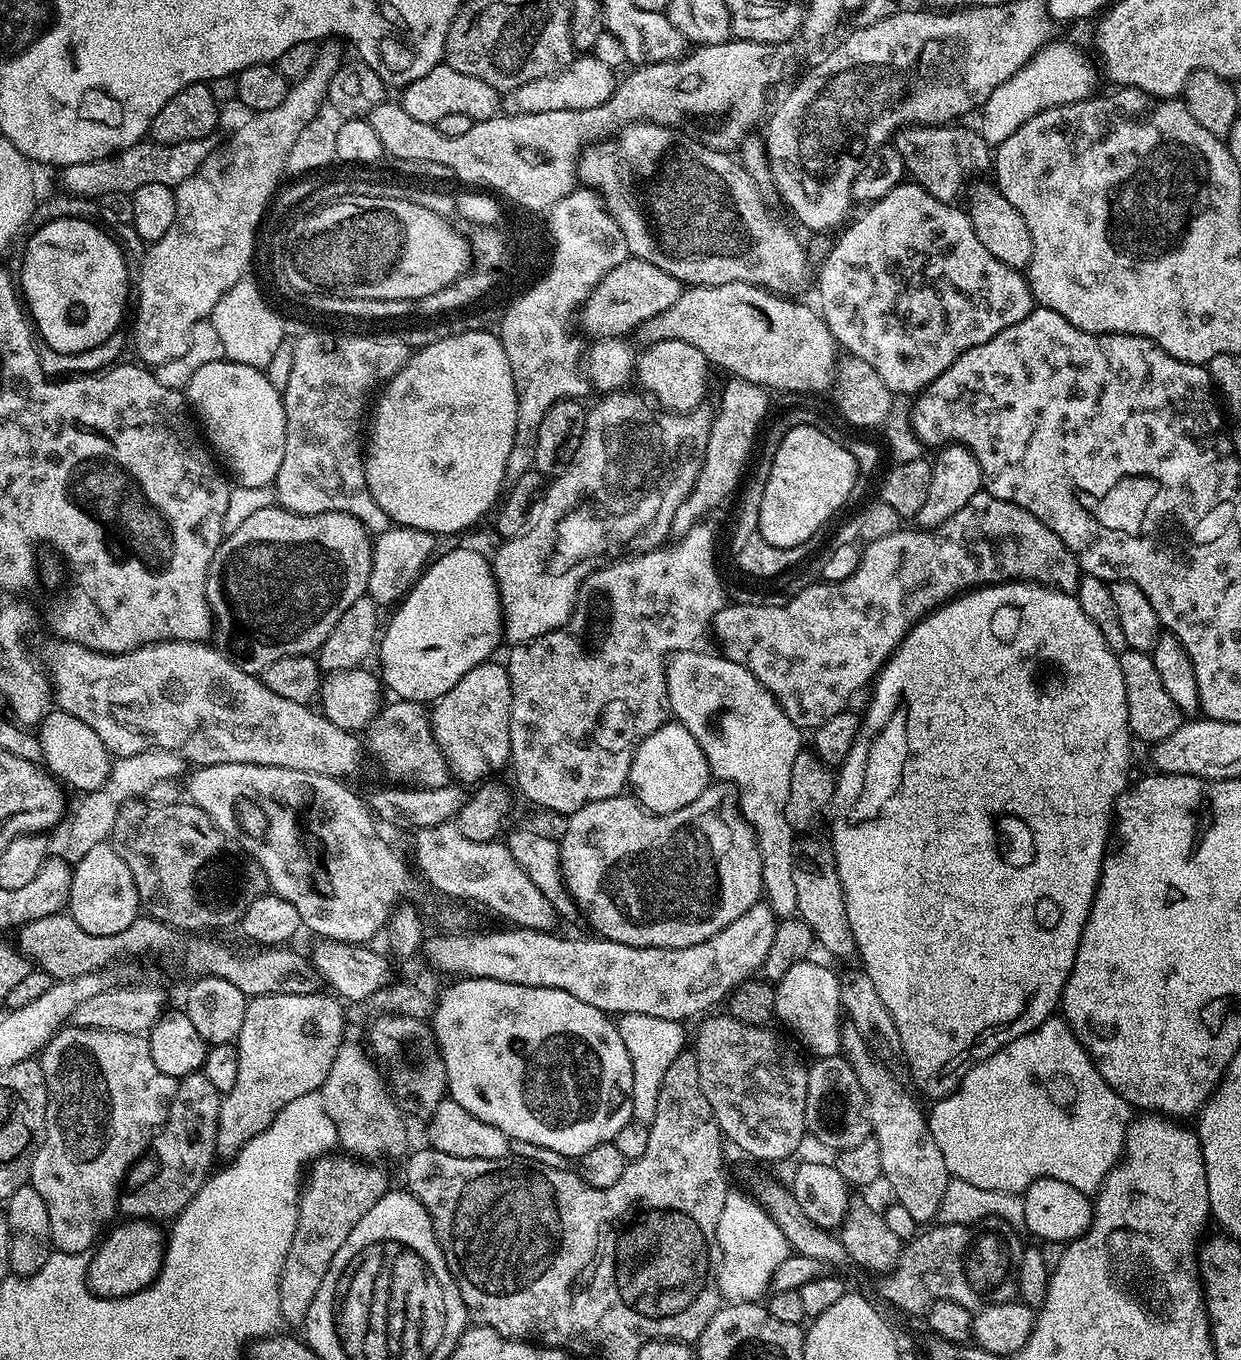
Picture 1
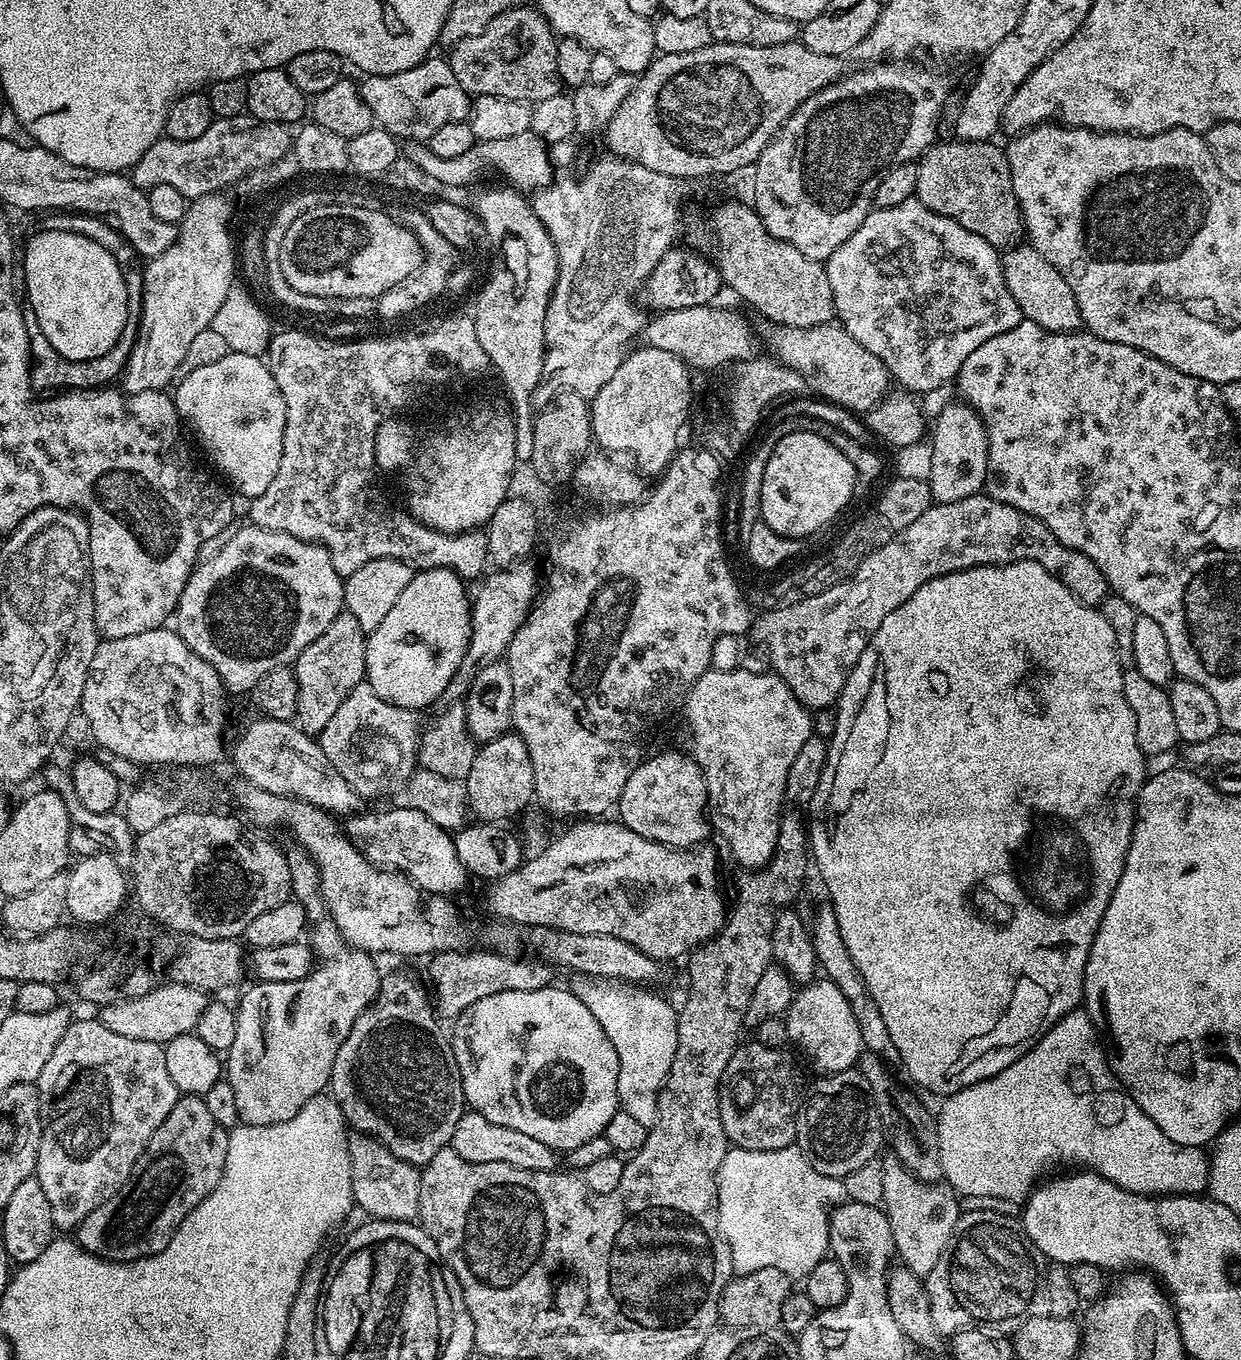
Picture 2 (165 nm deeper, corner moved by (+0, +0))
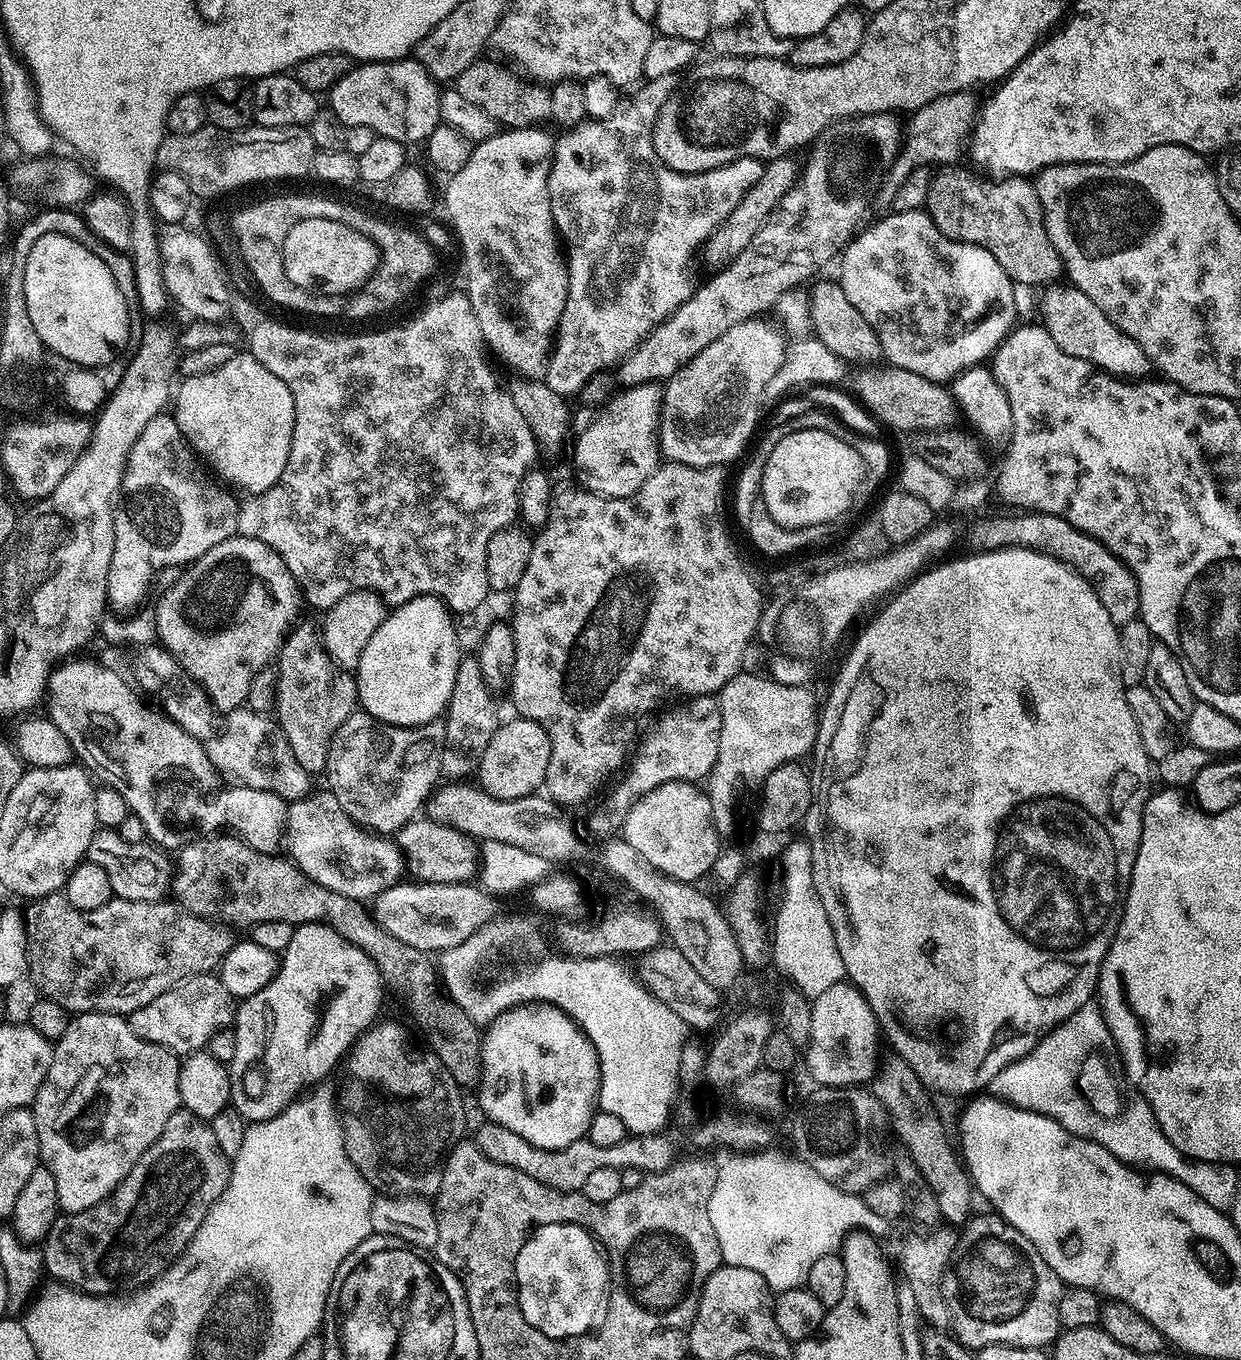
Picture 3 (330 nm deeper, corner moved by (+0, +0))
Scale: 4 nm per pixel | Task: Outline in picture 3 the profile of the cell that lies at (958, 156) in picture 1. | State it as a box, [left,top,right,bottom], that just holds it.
[926,166,1065,286]

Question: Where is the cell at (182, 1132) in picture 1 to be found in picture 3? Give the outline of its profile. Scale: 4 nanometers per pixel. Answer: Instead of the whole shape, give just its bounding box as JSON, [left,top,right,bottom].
[42,1110,230,1296]

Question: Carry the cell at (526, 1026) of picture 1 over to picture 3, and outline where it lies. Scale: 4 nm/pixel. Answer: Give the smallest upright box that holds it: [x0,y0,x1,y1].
[478,1004,600,1150]

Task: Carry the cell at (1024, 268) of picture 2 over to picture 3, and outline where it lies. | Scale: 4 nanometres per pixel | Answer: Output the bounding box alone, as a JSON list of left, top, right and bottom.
[1038,286,1150,377]

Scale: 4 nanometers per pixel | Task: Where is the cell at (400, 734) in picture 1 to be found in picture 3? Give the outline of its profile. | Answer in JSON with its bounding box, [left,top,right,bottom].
[441,655,502,778]

